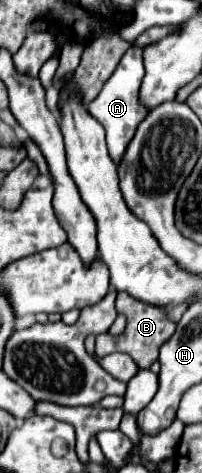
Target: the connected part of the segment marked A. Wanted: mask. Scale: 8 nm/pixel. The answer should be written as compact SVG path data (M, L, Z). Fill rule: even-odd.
M132 46L128 48L128 52L122 56L118 68L114 70L114 74L108 78L108 82L104 84L104 88L100 90L100 94L86 106L86 110L104 126L106 130L106 140L108 140L108 150L112 154L114 162L120 162L128 142L132 140L132 134L136 132L136 126L146 118L148 110L144 110L144 106L140 106L138 102L138 88L140 82L144 78L144 66L142 66L142 48Z

